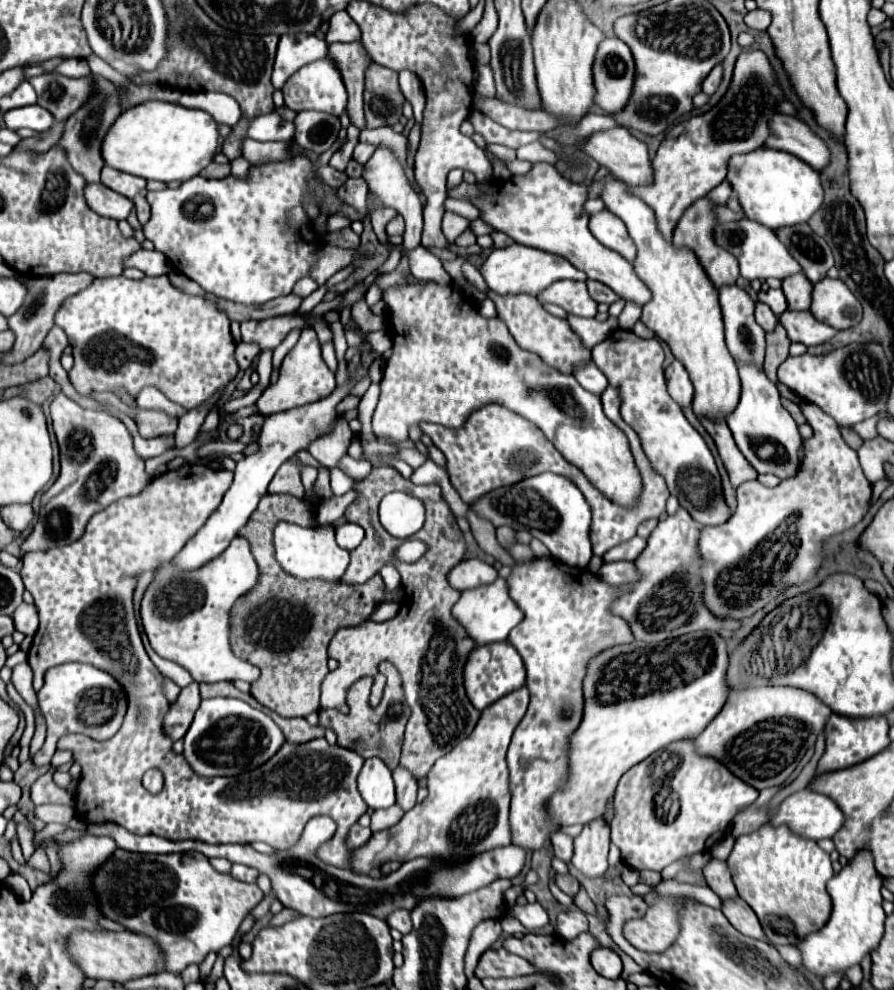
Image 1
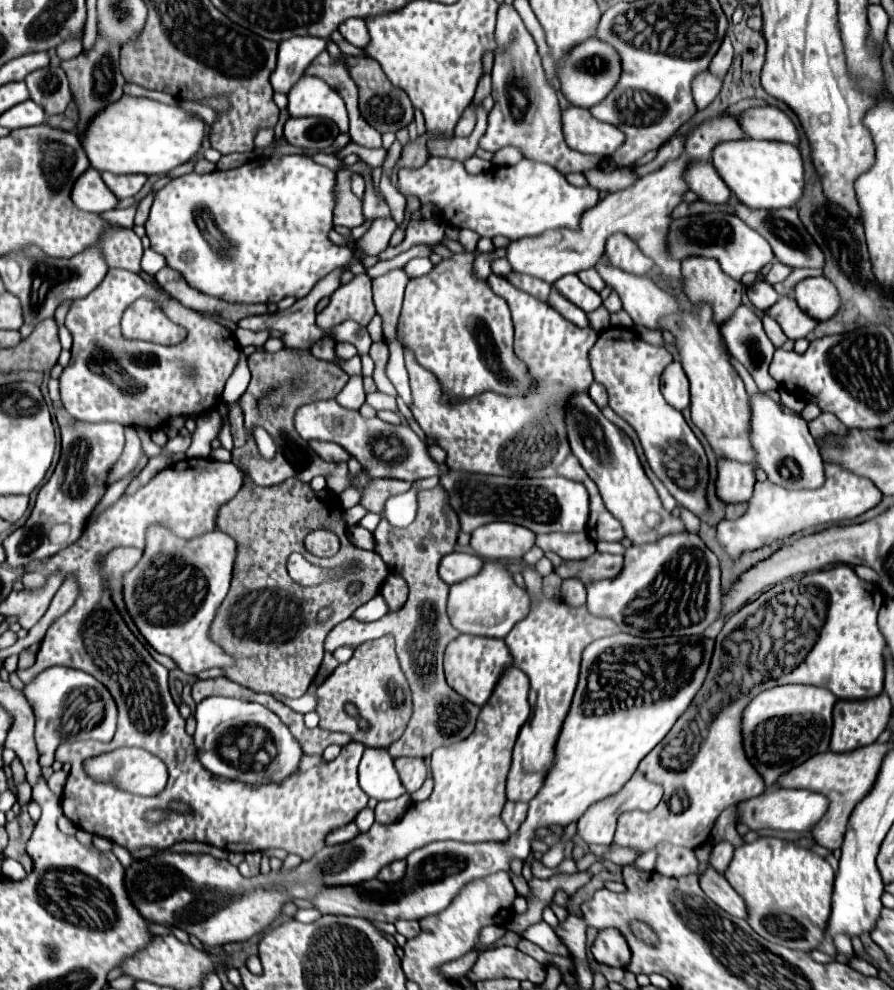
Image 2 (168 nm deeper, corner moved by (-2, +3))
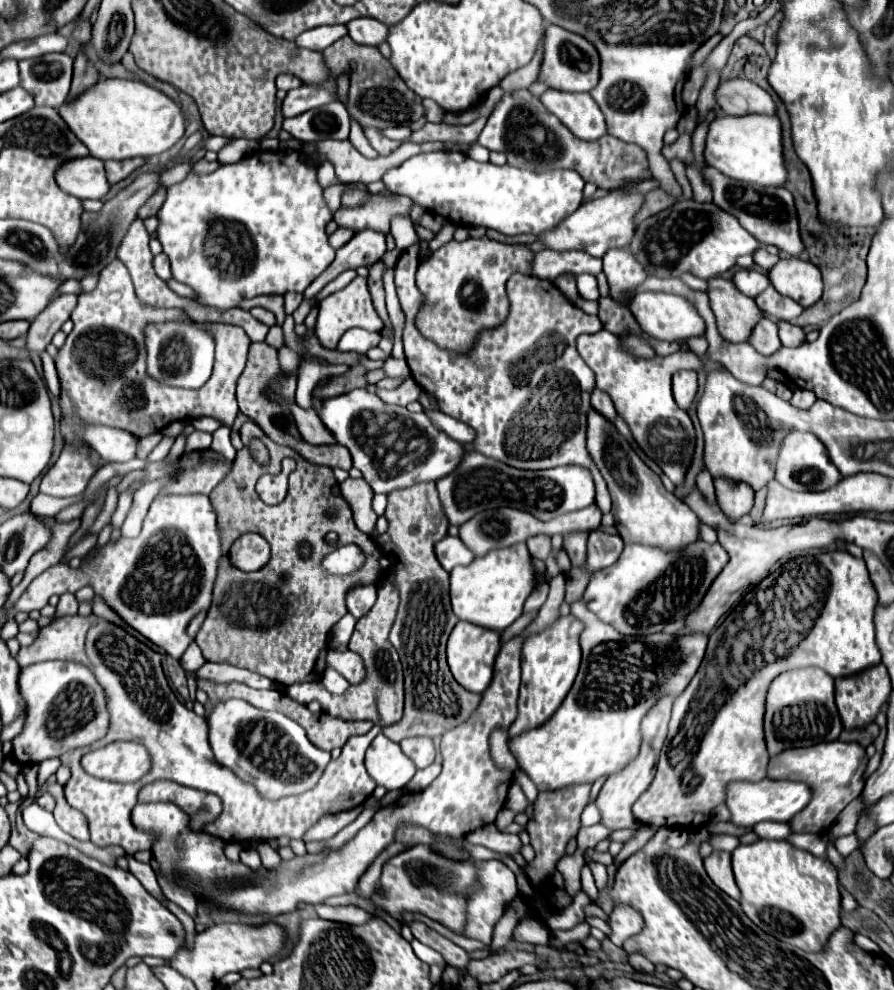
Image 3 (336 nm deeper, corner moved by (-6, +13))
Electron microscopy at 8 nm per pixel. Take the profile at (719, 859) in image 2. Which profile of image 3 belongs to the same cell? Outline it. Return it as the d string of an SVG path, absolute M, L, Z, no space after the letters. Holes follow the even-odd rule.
M762 779L758 783L736 781L728 785L726 805L730 809L730 823L736 827L752 827L760 821L790 821L796 813L800 813L812 799L812 789L802 781L774 781Z

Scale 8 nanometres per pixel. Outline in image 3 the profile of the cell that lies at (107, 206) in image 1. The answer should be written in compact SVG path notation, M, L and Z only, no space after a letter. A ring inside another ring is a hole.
M82 157L76 161L64 163L56 171L56 181L60 189L78 199L102 199L110 191L106 179L104 161L96 157Z

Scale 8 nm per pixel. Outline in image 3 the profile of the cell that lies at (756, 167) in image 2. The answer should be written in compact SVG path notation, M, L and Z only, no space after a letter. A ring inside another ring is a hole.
M722 115L710 123L706 137L706 161L720 173L746 183L782 187L788 179L784 149L782 149L782 127L780 119L768 115L744 115L730 117Z

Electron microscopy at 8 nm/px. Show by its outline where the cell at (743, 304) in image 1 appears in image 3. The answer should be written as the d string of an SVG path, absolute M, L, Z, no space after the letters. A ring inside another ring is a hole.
M762 317L752 329L752 337L748 337L748 343L756 347L756 351L762 355L772 355L774 351L778 351L782 343L778 339L776 323L770 321L768 317Z

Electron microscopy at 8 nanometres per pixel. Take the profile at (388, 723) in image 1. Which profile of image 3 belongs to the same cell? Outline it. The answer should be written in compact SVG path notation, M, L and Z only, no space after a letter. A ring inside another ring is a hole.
M386 577L378 585L378 601L368 615L364 615L354 629L348 649L358 653L366 667L366 677L358 685L350 685L342 695L330 693L330 715L340 719L356 719L356 721L372 721L374 725L388 727L400 721L404 713L404 675L396 649L388 641L392 621L396 621L400 605L400 595L396 589L394 577Z

